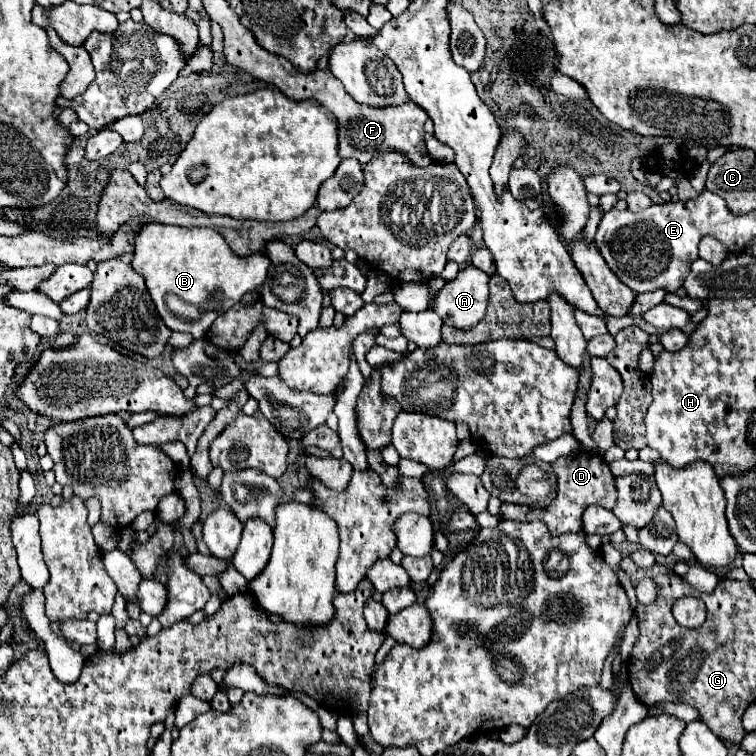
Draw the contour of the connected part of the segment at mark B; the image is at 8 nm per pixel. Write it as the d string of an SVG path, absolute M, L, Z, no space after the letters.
M153 222L141 228L131 266L145 276L147 290L169 330L205 338L217 316L265 282L271 262L263 252L249 258L235 256L213 228L179 228Z

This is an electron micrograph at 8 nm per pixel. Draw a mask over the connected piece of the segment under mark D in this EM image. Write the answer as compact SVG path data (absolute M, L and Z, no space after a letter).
M577 450L571 456L559 458L553 464L553 470L559 478L557 486L557 496L553 504L547 510L539 508L529 508L529 506L519 506L519 504L501 504L501 518L507 520L537 520L541 518L551 534L563 534L563 532L581 532L581 514L589 504L615 504L617 500L617 488L615 488L615 476L609 470L609 464L591 450Z

